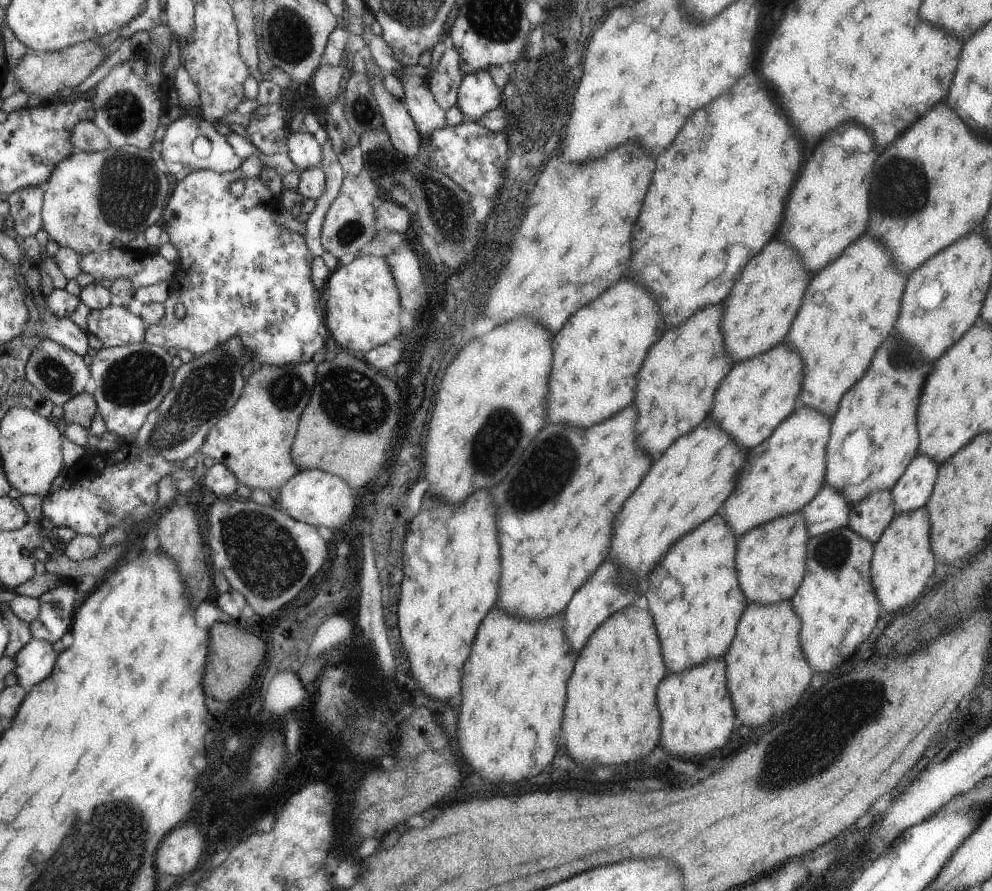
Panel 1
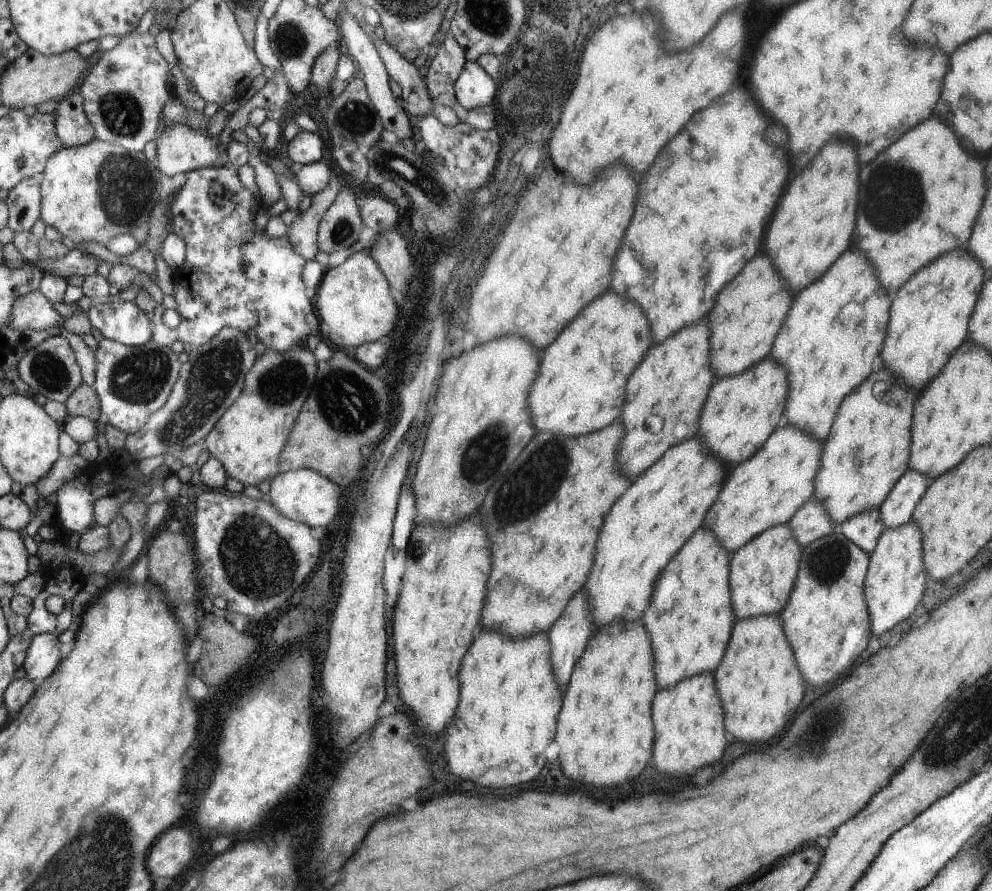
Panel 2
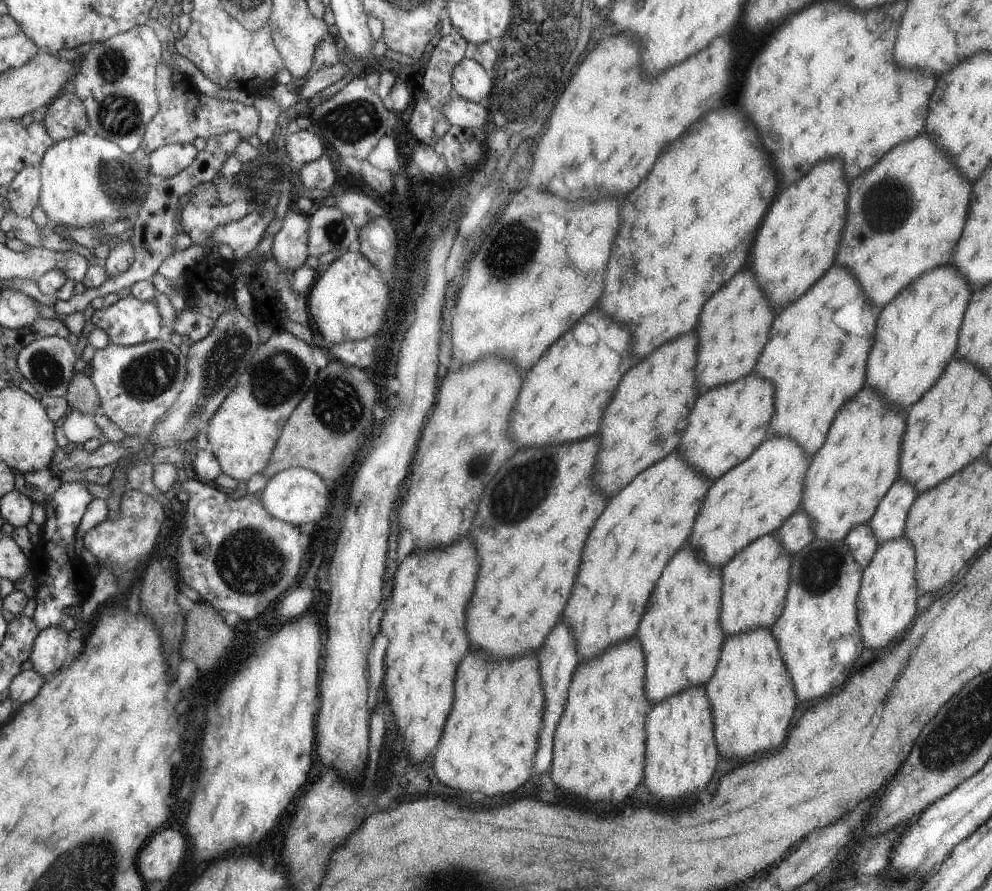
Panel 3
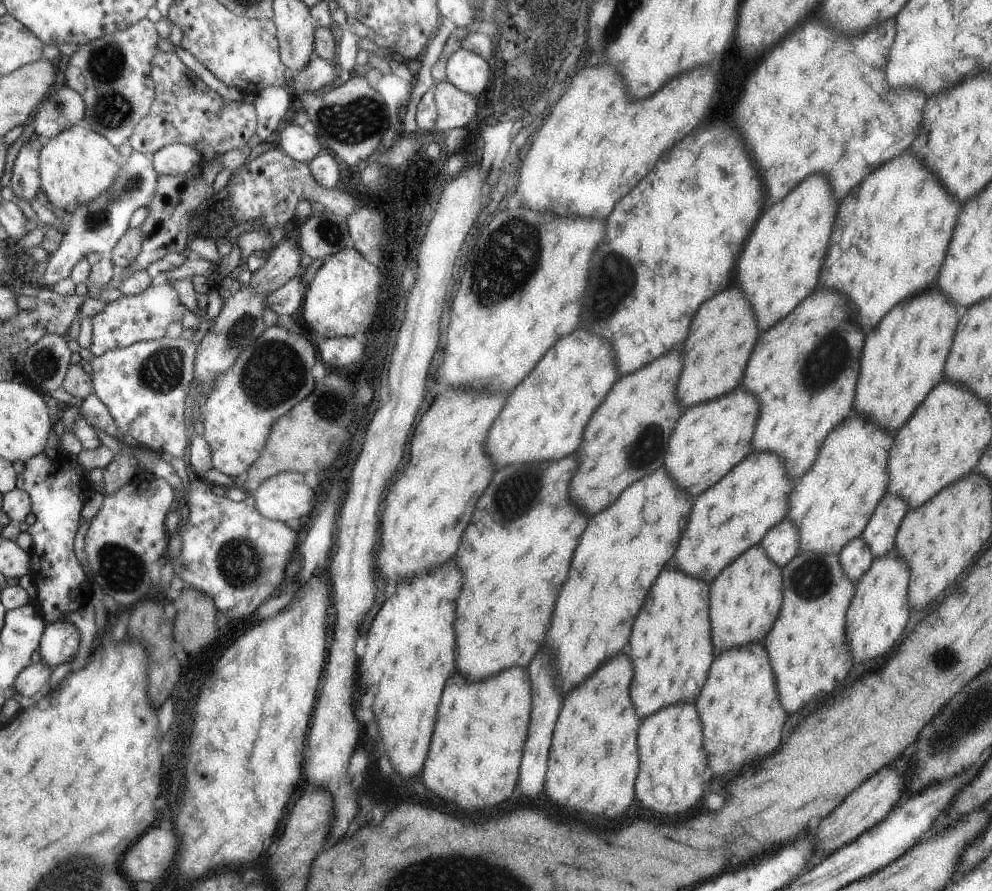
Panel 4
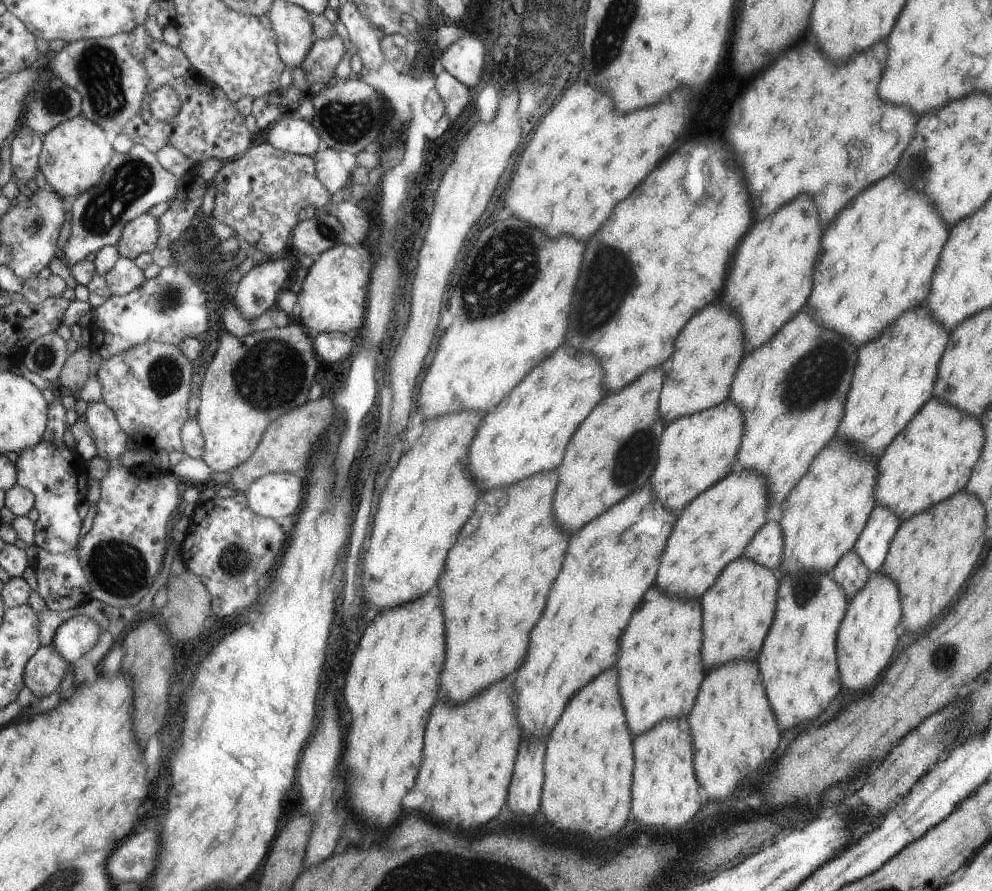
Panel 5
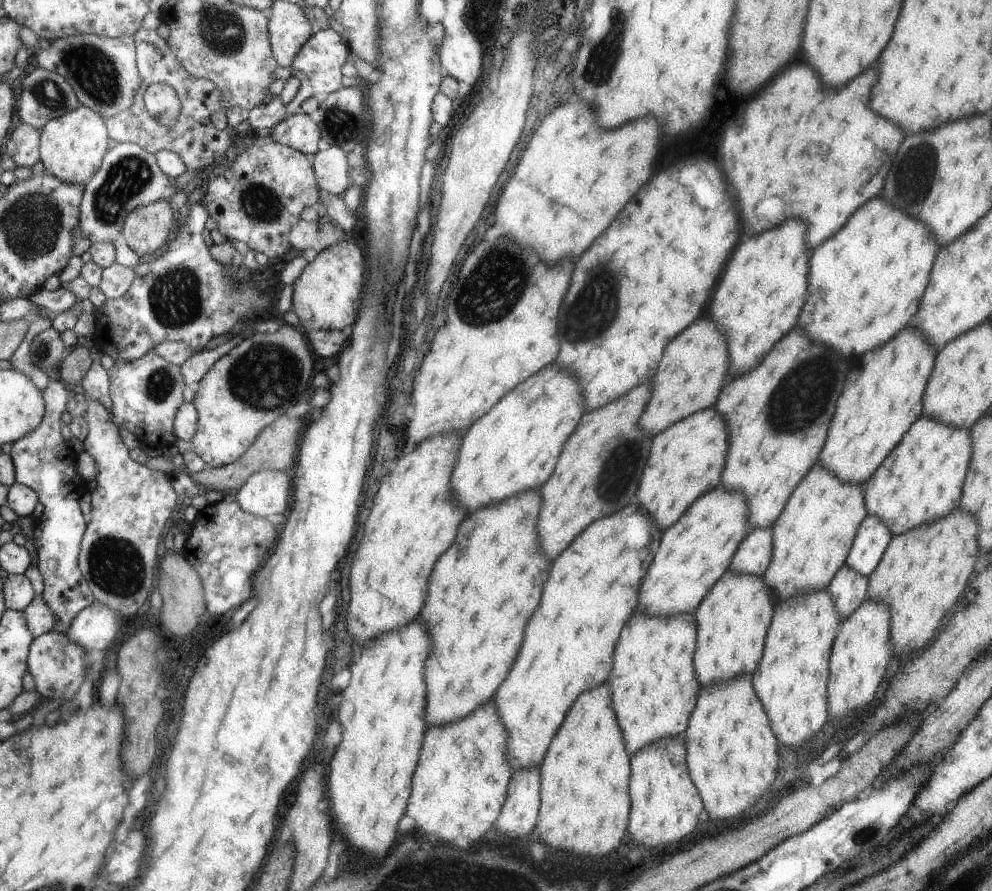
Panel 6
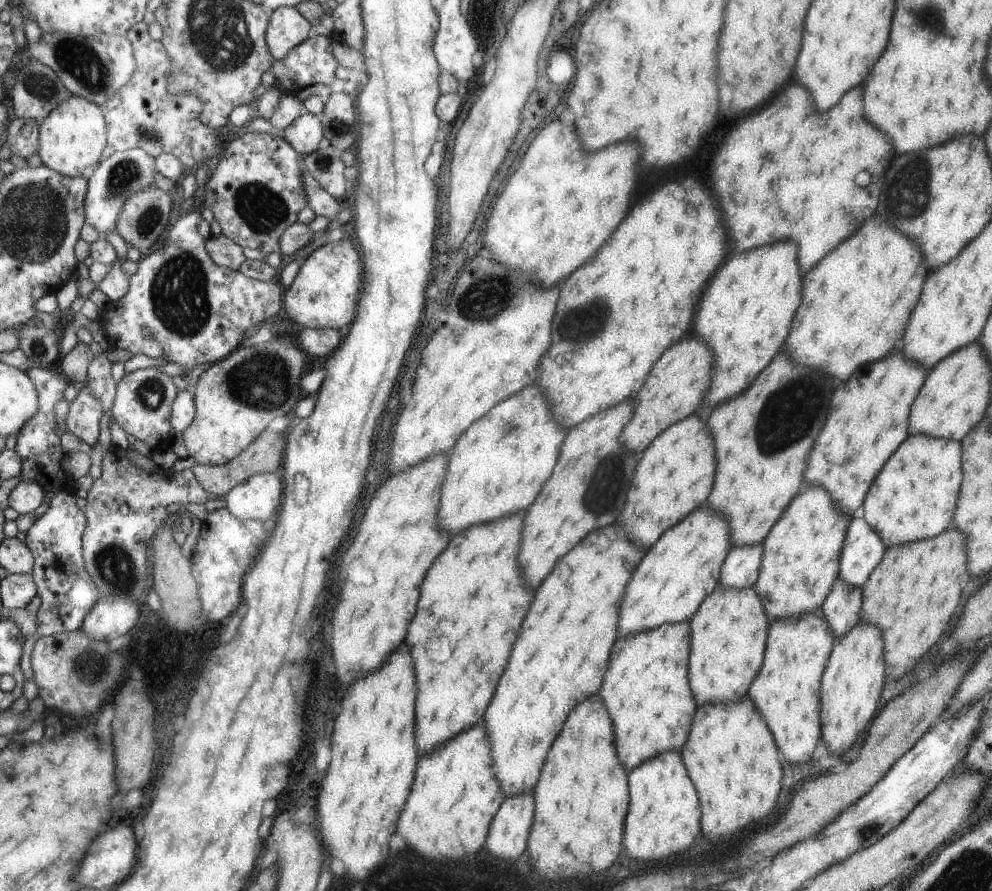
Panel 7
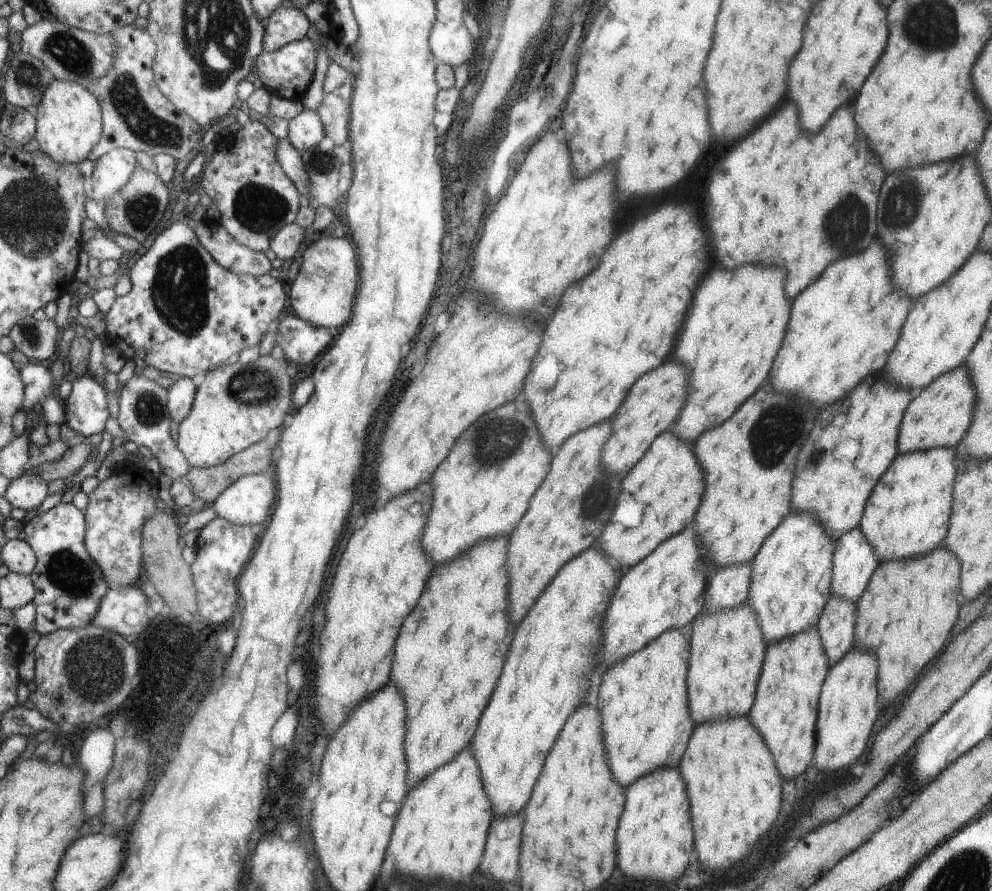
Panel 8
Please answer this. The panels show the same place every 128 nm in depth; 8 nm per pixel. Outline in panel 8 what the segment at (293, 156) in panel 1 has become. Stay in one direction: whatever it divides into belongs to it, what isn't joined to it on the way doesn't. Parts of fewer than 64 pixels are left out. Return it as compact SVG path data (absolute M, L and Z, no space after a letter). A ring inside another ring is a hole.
M303 109L299 114L287 121L285 139L299 152L315 147L325 135L324 126L317 112Z

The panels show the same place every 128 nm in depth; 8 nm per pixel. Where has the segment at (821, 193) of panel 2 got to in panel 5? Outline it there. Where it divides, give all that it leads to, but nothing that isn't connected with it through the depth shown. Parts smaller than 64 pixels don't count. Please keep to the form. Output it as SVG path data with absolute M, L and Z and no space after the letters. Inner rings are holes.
M807 194L795 196L791 204L767 216L767 220L755 222L755 228L743 236L735 260L731 260L731 272L727 272L727 288L723 288L723 300L743 316L743 334L747 334L747 346L759 346L775 334L801 307L806 306L807 296L813 290L813 262L819 256L821 226L815 204Z

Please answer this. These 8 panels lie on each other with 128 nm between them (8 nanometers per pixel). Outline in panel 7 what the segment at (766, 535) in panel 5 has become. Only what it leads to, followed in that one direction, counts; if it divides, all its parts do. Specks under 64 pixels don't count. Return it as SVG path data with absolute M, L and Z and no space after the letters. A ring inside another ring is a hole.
M762 541L737 545L722 564L718 589L742 589L753 586L761 562Z

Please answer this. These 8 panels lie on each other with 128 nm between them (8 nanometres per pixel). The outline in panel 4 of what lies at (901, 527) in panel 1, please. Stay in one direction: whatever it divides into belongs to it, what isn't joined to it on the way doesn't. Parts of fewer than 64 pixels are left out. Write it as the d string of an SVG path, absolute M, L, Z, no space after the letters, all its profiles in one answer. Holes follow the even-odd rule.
M892 551L873 558L869 568L856 580L846 616L847 646L851 648L851 656L855 654L855 662L877 658L895 646L909 616L905 596L907 578L910 578L908 564Z

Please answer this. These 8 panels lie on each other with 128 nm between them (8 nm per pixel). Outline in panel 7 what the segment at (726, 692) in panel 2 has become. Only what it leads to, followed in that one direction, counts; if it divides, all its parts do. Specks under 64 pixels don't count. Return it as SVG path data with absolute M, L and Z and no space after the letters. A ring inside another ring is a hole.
M747 696L725 704L704 704L695 712L693 726L686 742L679 750L688 777L691 779L699 800L703 800L703 834L717 842L721 836L733 836L745 830L749 822L763 818L775 804L781 786L781 764L777 760L777 746L763 716Z

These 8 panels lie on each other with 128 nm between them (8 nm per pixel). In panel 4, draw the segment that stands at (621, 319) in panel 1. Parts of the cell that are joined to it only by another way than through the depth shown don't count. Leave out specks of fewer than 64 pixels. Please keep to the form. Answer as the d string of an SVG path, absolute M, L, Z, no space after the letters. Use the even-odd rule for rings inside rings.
M575 330L571 336L562 336L539 359L530 374L509 392L506 404L488 432L484 449L496 470L511 463L557 460L577 450L583 428L615 380L613 348L605 338L587 330Z

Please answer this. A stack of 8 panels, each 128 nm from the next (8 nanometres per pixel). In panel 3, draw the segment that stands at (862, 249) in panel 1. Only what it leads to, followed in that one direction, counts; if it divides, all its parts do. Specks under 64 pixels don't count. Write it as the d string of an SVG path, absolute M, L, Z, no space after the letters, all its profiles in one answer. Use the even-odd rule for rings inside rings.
M835 264L823 280L815 283L815 288L809 288L809 292L805 292L799 300L777 312L769 332L771 344L767 344L767 352L763 352L759 368L755 368L755 372L759 372L759 376L767 376L775 388L769 436L791 437L802 446L809 458L822 447L842 404L863 387L865 360L873 344L873 336L851 336L831 322L831 314L841 308L843 302L863 296L861 285L857 282L859 280L855 280L843 266Z

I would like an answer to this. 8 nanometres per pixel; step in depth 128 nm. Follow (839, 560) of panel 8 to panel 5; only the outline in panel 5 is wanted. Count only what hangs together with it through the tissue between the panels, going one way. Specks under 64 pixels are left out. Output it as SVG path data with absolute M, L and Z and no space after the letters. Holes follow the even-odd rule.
M875 506L866 526L852 548L868 570L877 572L890 548L890 540L901 526L899 518L887 507Z

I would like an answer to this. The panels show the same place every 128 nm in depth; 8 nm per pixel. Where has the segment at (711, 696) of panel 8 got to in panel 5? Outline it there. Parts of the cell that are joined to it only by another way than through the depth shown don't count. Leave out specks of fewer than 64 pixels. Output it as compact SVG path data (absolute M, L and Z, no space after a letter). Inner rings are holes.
M738 557L699 598L703 610L703 664L721 666L737 659L755 660L775 616L777 580L770 568Z

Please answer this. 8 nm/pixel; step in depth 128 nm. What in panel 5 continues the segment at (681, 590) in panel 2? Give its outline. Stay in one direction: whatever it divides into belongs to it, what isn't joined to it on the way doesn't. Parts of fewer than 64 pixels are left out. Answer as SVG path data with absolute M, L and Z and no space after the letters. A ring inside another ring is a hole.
M655 586L647 592L643 608L631 616L631 624L627 624L627 632L623 632L623 652L617 664L623 708L627 708L631 732L641 734L661 718L689 714L703 680L703 666L699 660L701 610L700 600L681 600Z

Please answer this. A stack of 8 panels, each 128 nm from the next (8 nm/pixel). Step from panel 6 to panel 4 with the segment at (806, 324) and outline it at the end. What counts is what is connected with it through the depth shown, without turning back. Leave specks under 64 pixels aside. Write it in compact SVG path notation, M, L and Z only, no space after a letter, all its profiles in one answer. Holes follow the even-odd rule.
M903 150L881 164L863 184L855 186L839 202L839 220L835 220L835 236L831 236L831 256L823 264L823 280L819 286L839 288L851 296L851 304L859 310L859 322L863 328L877 326L879 319L898 302L914 297L934 284L937 274L946 258L950 240L953 238L955 224L961 204L953 200L943 186L937 184L935 176L925 170L917 156Z

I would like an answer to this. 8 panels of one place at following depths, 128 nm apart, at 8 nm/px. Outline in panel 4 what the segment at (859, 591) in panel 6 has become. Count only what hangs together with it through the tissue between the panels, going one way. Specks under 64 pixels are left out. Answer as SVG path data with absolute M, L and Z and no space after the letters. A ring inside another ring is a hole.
M862 535L851 539L838 556L840 567L853 583L869 568L873 559L869 545L863 540Z

